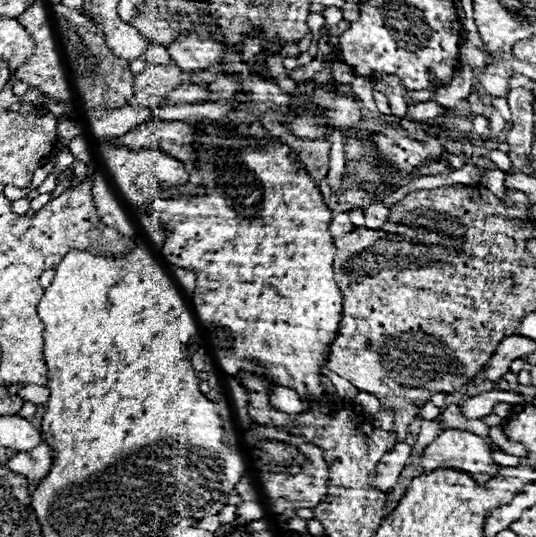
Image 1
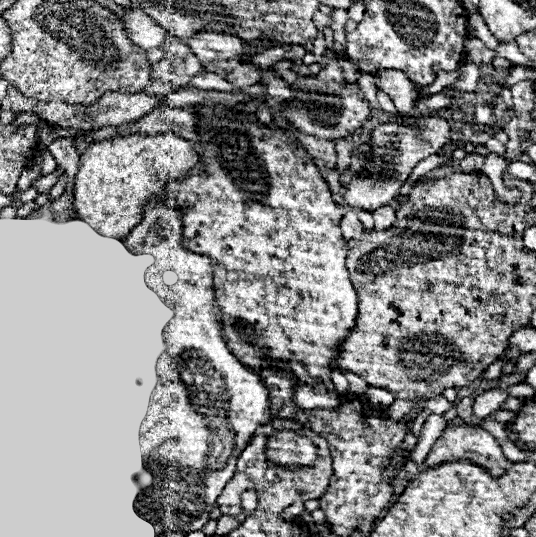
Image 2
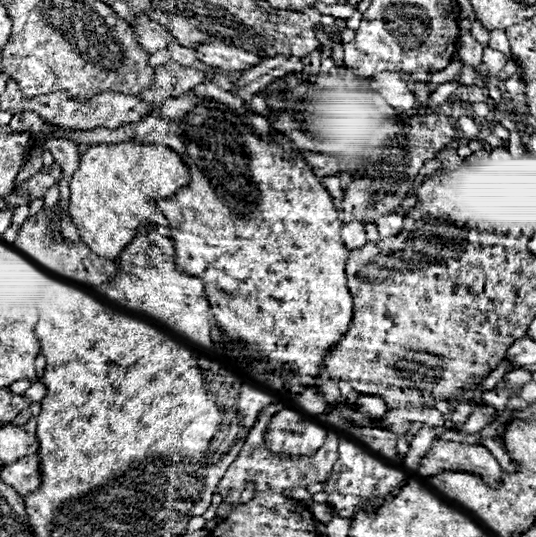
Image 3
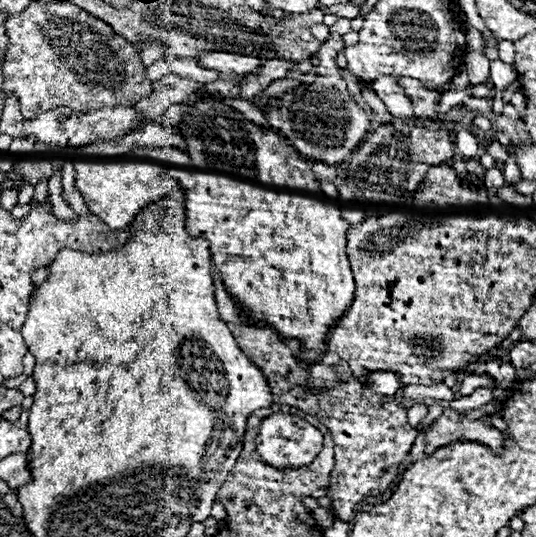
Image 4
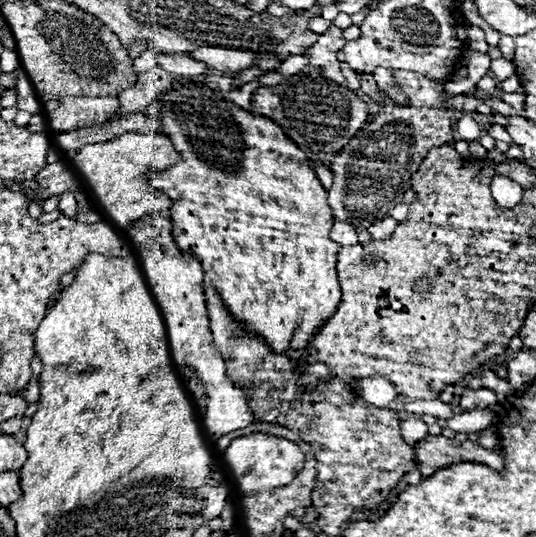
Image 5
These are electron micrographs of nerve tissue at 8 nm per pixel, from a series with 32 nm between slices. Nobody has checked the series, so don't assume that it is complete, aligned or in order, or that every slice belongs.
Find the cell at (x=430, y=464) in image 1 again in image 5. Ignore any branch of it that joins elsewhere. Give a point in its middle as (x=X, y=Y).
(x=438, y=452)

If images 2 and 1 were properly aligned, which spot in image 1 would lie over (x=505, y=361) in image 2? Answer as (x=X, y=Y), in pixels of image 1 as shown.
(x=493, y=366)

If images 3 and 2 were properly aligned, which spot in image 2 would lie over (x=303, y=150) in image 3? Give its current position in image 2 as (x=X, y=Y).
(x=305, y=137)

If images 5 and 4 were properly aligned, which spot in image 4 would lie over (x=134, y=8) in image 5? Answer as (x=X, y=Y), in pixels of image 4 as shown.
(x=147, y=13)

